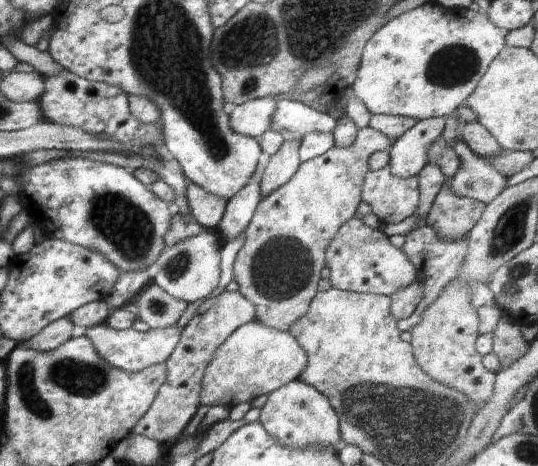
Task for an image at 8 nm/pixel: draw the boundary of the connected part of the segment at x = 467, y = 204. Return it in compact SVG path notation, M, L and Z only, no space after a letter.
M450 180L444 181L427 216L427 224L443 239L464 236L478 222L486 206L483 202L458 196L452 192Z

